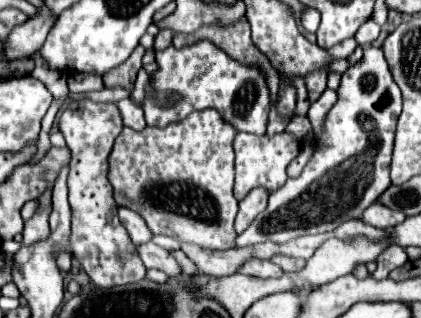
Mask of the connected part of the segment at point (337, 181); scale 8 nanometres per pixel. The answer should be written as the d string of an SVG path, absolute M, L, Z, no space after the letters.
M380 46L364 48L362 60L350 66L342 74L342 82L338 88L338 102L330 108L324 120L324 132L316 136L314 154L304 166L302 174L298 178L288 178L282 188L270 194L266 210L260 212L260 216L256 216L256 220L248 226L248 230L236 238L236 244L238 246L252 246L258 242L284 244L306 234L330 232L352 218L360 218L364 210L376 202L376 196L380 196L390 186L390 176L388 176L390 156L392 156L396 120L400 112L402 112L402 94L390 74L382 48Z

